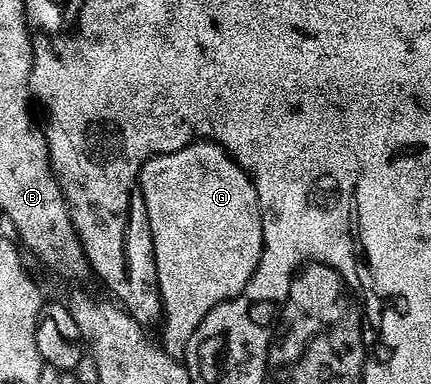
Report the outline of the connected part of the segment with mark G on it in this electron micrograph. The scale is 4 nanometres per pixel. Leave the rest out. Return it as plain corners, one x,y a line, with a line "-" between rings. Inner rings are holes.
209,140
189,142
184,148
180,148
176,152
156,154
153,158
149,158
140,168
136,181
136,190
137,193
142,195
142,209
146,216
148,237
152,247
152,278
157,285
158,295
162,301
162,312
160,315
162,338
160,337
160,345
162,349
171,354
173,358
182,360
185,359
186,356
188,340
192,340
192,332
196,332
196,328
200,328
204,316
208,316
208,312
219,309
222,303
227,302
228,299
235,298
235,296
246,287
248,280
252,280
252,276
260,264
262,245
264,244
260,200
256,196
254,182
242,171
238,161
236,161
223,146

